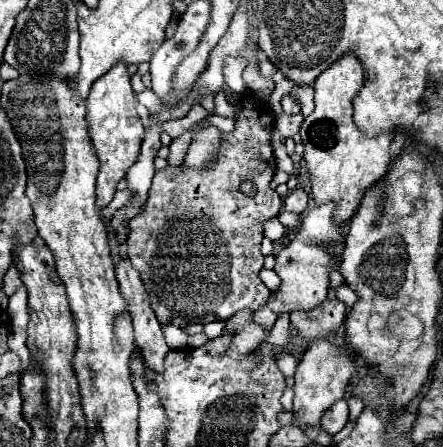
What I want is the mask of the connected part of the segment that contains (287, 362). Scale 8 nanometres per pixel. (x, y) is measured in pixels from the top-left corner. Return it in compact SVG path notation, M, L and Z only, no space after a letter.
M276 354L276 364L284 376L292 376L296 372L296 358L292 354Z

